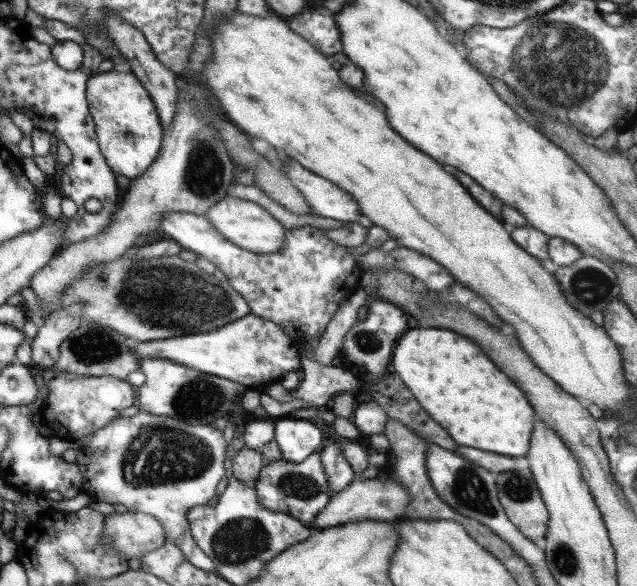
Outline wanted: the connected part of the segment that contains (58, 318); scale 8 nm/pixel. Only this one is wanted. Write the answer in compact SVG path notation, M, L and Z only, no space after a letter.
M81 305L58 308L54 310L38 327L34 339L31 341L31 364L41 366L42 369L51 368L59 358L58 344L69 336L83 320Z

